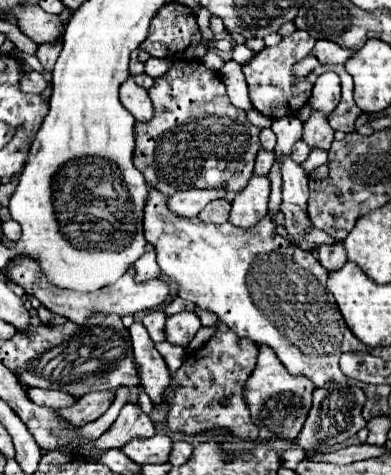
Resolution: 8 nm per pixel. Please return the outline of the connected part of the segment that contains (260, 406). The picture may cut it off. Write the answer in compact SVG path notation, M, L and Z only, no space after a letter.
M260 345L256 369L252 371L252 375L244 387L244 397L246 397L248 409L252 413L254 423L260 429L260 439L274 439L274 437L296 439L298 433L302 431L308 411L312 407L312 391L314 391L314 385L310 383L310 379L306 379L302 375L298 375L298 377L290 375L286 371L286 367L282 367L282 363L274 355L274 351L266 345Z

